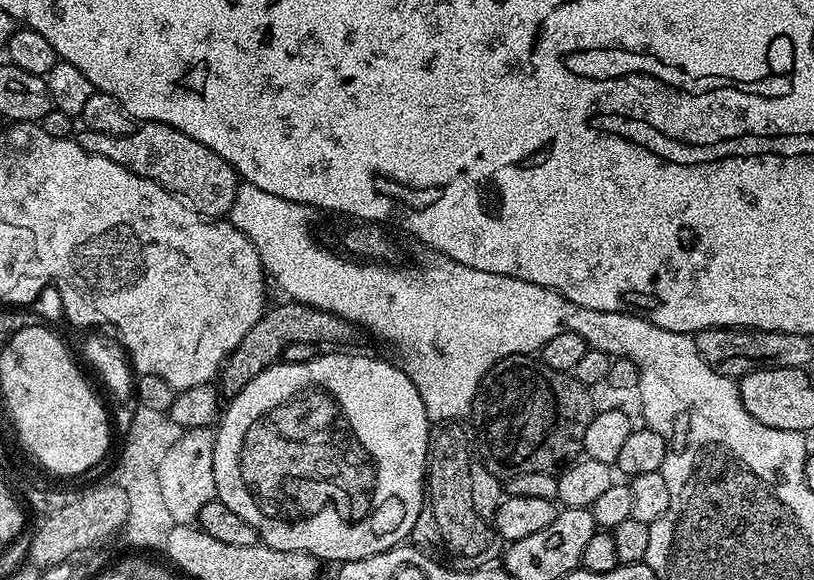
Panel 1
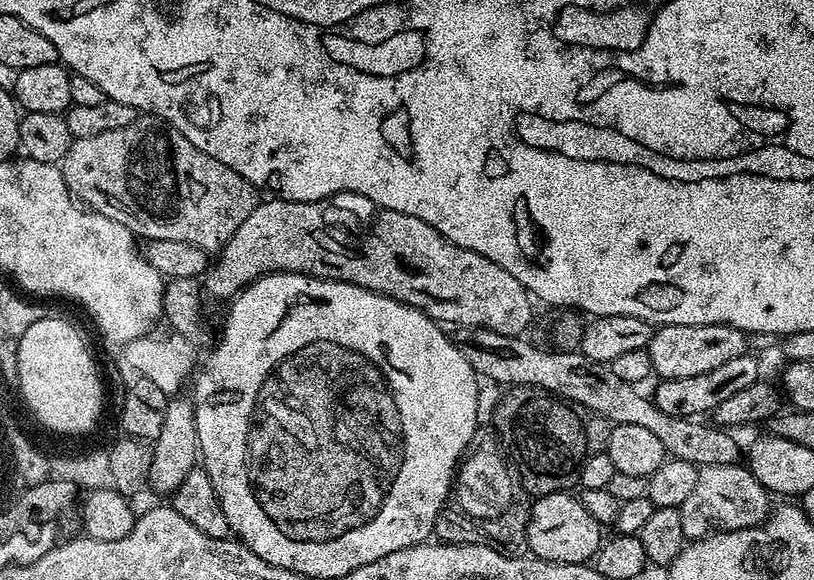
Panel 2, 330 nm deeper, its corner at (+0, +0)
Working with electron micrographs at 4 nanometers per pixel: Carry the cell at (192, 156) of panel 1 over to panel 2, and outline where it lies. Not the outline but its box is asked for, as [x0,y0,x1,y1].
[58,114,258,254]

